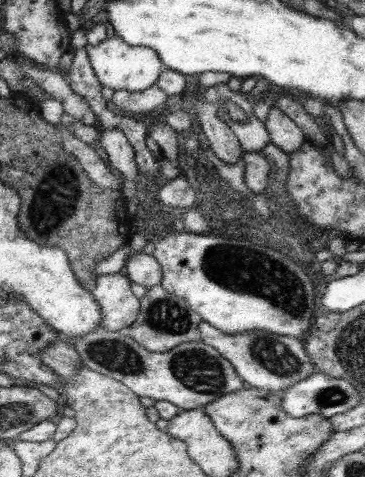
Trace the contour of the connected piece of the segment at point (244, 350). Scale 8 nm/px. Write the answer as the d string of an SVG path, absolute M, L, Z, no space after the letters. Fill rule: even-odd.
M207 321L198 324L200 339L226 358L236 373L253 388L280 393L290 385L314 374L316 369L304 351L304 340L281 336L266 330L246 330L237 334L222 333Z

